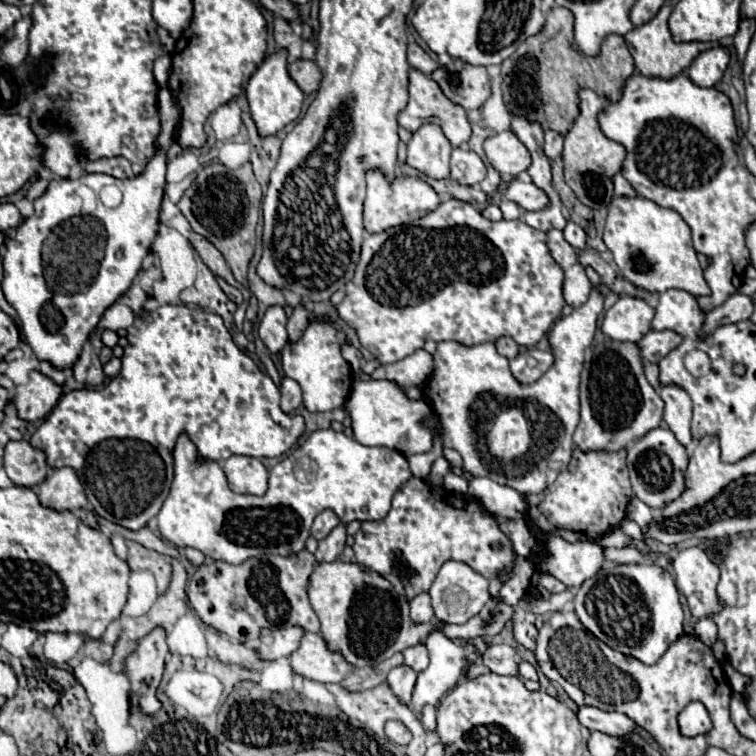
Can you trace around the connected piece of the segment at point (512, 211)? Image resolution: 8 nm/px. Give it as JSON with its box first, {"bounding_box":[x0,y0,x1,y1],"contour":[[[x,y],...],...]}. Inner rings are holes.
{"bounding_box":[498,200,522,220],"contour":[[[502,200],[498,206],[500,206],[502,214],[504,214],[504,220],[514,220],[514,218],[518,218],[520,212],[522,212],[522,208],[520,208],[516,202],[510,202],[510,200]]]}

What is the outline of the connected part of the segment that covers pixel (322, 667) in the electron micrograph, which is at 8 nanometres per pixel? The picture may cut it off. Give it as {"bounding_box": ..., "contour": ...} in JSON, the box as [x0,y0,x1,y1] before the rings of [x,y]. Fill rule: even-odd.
{"bounding_box":[290,632,354,682],"contour":[[[320,632],[304,634],[302,646],[290,656],[290,666],[294,672],[316,682],[340,682],[354,670],[338,650],[326,646]]]}

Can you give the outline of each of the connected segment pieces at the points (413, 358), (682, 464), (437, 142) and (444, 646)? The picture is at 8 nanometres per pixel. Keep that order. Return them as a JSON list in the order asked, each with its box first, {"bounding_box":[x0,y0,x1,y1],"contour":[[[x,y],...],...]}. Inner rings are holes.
[{"bounding_box":[372,350,434,388],"contour":[[[416,350],[414,354],[406,356],[404,360],[392,362],[392,364],[382,364],[380,368],[374,370],[372,378],[376,380],[392,380],[398,382],[402,388],[408,386],[418,386],[424,384],[430,376],[434,368],[434,360],[432,354],[428,354],[426,350]]]},{"bounding_box":[628,428,688,508],"contour":[[[654,428],[646,432],[642,438],[628,446],[628,470],[632,492],[650,508],[664,508],[668,502],[674,502],[686,490],[686,468],[688,468],[688,452],[676,440],[670,430]]]},{"bounding_box":[408,124,452,178],"contour":[[[422,124],[408,142],[408,164],[432,178],[450,176],[452,144],[438,124]]]},{"bounding_box":[412,632,478,714],"contour":[[[432,632],[428,638],[426,638],[426,646],[428,646],[428,652],[430,652],[430,664],[426,670],[422,670],[418,674],[418,680],[416,680],[416,686],[414,686],[414,694],[412,694],[412,708],[420,714],[422,708],[426,704],[432,704],[432,706],[440,706],[440,698],[450,692],[456,682],[460,680],[460,676],[464,676],[466,668],[476,662],[478,658],[478,650],[472,642],[466,642],[466,644],[458,644],[458,642],[452,642],[448,636],[444,636],[444,632]]]}]

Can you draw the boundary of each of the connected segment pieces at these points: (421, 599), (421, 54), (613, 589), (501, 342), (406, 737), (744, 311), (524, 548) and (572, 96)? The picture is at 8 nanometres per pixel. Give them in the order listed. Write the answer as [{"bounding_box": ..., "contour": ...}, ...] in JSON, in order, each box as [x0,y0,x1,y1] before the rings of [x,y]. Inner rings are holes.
[{"bounding_box":[410,592,434,622],"contour":[[[422,592],[410,600],[410,616],[414,618],[414,622],[432,622],[434,620],[434,610],[430,606],[428,592]]]},{"bounding_box":[408,44,438,74],"contour":[[[408,44],[408,62],[424,74],[432,74],[438,68],[438,62],[434,62],[418,44]]]},{"bounding_box":[574,564,682,664],"contour":[[[618,564],[584,580],[574,598],[580,622],[610,648],[654,664],[682,636],[682,604],[674,578],[656,564]]]},{"bounding_box":[496,336,518,360],"contour":[[[502,336],[502,338],[496,340],[496,350],[498,350],[502,356],[506,356],[508,360],[512,360],[512,358],[516,358],[516,354],[518,354],[518,344],[516,344],[510,336]]]},{"bounding_box":[386,720,412,746],"contour":[[[398,720],[386,722],[386,736],[388,736],[392,742],[400,744],[400,746],[406,746],[406,744],[410,742],[410,738],[412,738],[410,730],[408,730],[402,722],[398,722]]]},{"bounding_box":[704,294,754,334],"contour":[[[734,294],[722,306],[706,312],[704,334],[712,334],[720,324],[734,324],[740,320],[748,320],[754,310],[754,296]]]},{"bounding_box":[494,516,534,556],"contour":[[[494,516],[494,520],[498,522],[500,530],[510,538],[512,548],[518,556],[530,556],[532,546],[534,546],[534,534],[528,530],[526,522],[522,518],[504,518],[504,516]]]},{"bounding_box":[502,6,634,134],"contour":[[[554,6],[548,12],[542,34],[518,46],[518,50],[502,62],[502,98],[510,112],[526,114],[542,122],[544,130],[566,134],[578,116],[578,90],[592,88],[600,98],[618,100],[626,76],[634,74],[634,60],[622,36],[604,38],[598,56],[586,56],[574,42],[574,14],[568,8]]]}]

